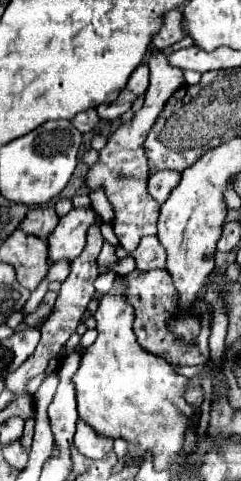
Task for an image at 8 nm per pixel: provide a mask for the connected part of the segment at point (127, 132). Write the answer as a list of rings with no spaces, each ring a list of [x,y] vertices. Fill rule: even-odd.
[[[153,53],[151,55],[149,71],[151,71],[151,83],[149,83],[149,89],[145,93],[143,107],[135,113],[135,117],[131,121],[123,123],[115,133],[111,133],[109,143],[99,151],[99,159],[97,159],[97,163],[93,163],[89,167],[87,179],[85,179],[85,185],[91,191],[95,191],[95,189],[105,191],[105,195],[107,195],[111,207],[113,207],[113,213],[115,213],[113,231],[115,231],[119,243],[129,253],[135,251],[141,237],[157,235],[159,203],[147,191],[149,165],[147,165],[145,149],[143,149],[143,141],[145,141],[151,125],[155,125],[155,121],[157,121],[159,113],[163,111],[163,105],[167,103],[171,93],[175,93],[175,89],[179,89],[185,83],[183,81],[183,71],[167,65],[167,55],[165,53]]]

